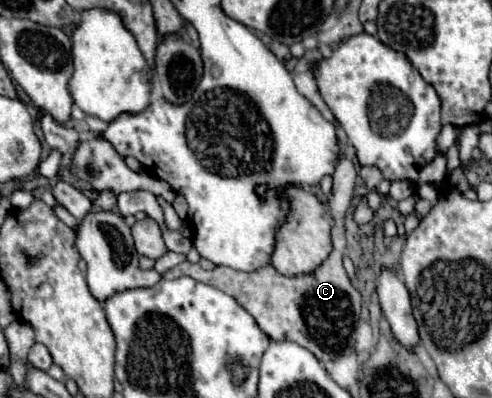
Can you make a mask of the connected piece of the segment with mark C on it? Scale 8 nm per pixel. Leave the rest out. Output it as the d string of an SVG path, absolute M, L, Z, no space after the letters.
M340 142L340 148L342 156L334 172L332 196L328 196L328 214L332 216L332 252L314 272L300 276L284 276L276 272L272 264L266 264L264 268L254 272L240 272L228 266L216 266L214 270L208 272L200 264L192 264L186 260L170 268L162 276L172 280L184 274L192 276L198 282L214 286L236 298L236 302L254 316L262 332L266 332L272 340L292 340L308 348L320 362L332 360L342 348L348 346L350 336L354 332L354 324L360 320L360 304L362 304L360 292L354 288L342 266L342 252L346 246L344 216L354 196L356 170L354 164L344 154L344 142Z

